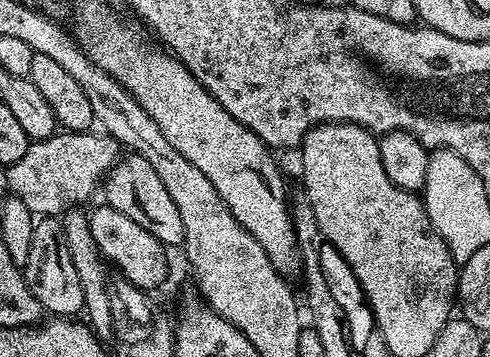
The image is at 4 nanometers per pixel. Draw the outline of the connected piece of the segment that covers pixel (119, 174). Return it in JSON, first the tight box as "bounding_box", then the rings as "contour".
{"bounding_box":[104,154,186,246],"contour":[[[126,154],[119,159],[118,163],[110,169],[110,175],[104,181],[104,192],[106,188],[105,203],[120,210],[140,226],[154,234],[159,242],[165,246],[172,244],[181,245],[186,239],[184,234],[184,221],[180,218],[180,210],[176,202],[172,202],[164,182],[156,175],[156,170],[148,166],[143,156]]]}

